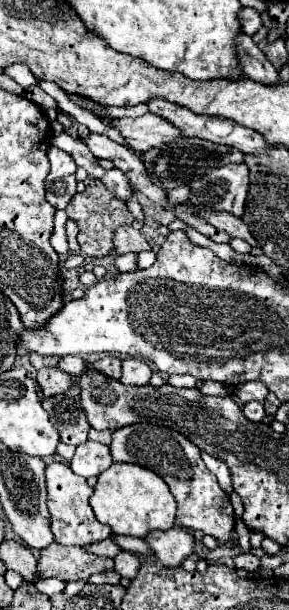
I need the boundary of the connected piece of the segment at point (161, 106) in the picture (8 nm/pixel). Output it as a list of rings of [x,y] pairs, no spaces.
[[[150,100],[148,104],[150,112],[156,114],[156,116],[162,116],[164,120],[168,120],[170,124],[174,124],[186,138],[202,138],[202,140],[210,140],[214,144],[224,144],[224,146],[232,146],[232,148],[238,148],[240,152],[248,154],[248,152],[266,152],[266,150],[272,150],[270,146],[266,146],[262,142],[262,136],[250,128],[244,128],[236,122],[230,122],[228,118],[210,118],[210,116],[198,116],[190,110],[186,110],[184,106],[174,106],[172,102],[166,102],[166,100]]]

